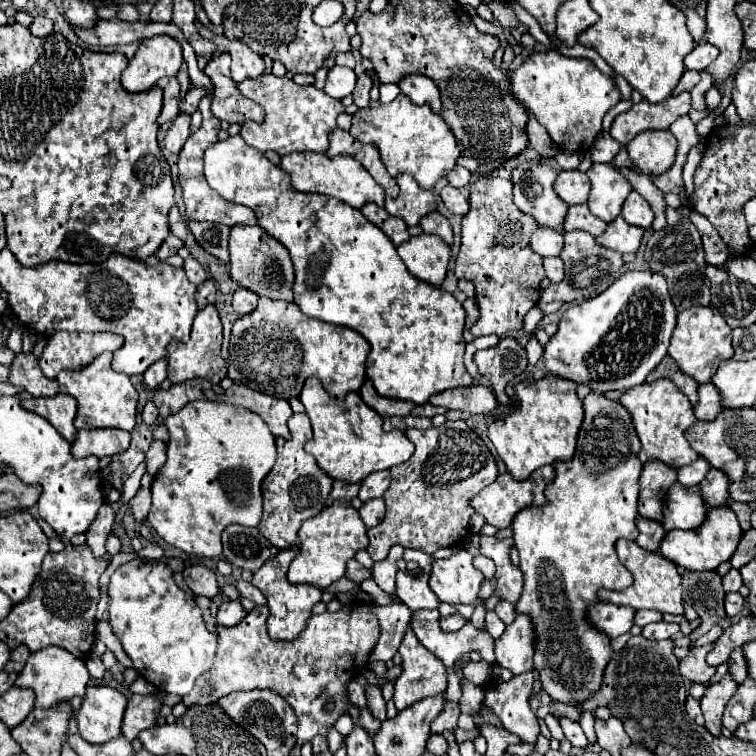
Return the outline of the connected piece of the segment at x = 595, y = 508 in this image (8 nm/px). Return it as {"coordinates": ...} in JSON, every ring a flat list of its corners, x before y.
{"coordinates":[[590,393,588,397,584,397,584,411,586,411,586,417,584,417,584,423,582,423,582,429,578,433,578,447,576,447,576,455,570,459,570,461,558,461,554,463,554,469,556,469,556,477,554,481,546,487,546,499,550,499,546,505,542,507,526,507,522,509,516,517,514,517,514,523,512,523,512,529,514,529,514,541,516,541,516,549,520,551,520,571,524,573,524,587,522,587,522,595,518,599,518,603,514,605,516,607,516,615,528,615,532,619,532,625,534,625,534,635,536,635,536,645,534,645,534,669,538,671,538,677,540,677,540,685,542,689,550,695,552,701,558,701,558,703,564,703,564,705,570,705,570,707,580,707,582,701,586,701,588,697,592,697,594,693,598,693,600,685,602,685,602,677,604,677,604,669,612,657,612,645,610,645,610,637,606,637,606,633,602,633,600,629,596,629,594,625,588,623,588,607,594,605,594,603,600,603,598,599,598,591,600,589,614,589,614,591,620,591,620,589,626,589,630,583,632,583,632,573,620,563,618,555,616,555,616,549,614,549,614,543,616,539,620,537,638,537,638,529,636,529,636,505,638,505,638,477,642,473,642,461,638,461,638,453,640,453,640,439,634,431,634,425,632,425,632,419,630,419,630,413,618,405,618,401,610,401,606,399,604,395,598,395,598,393]]}

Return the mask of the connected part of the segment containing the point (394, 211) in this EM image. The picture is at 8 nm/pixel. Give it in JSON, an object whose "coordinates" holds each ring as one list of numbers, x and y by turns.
{"coordinates":[[402,173,396,177,400,193,398,197,390,199,386,197,386,211,394,217,404,219,408,225,418,225,418,221,422,217,426,217,426,213,436,211,436,199,432,195,432,191,420,189,418,183,414,181,414,177]]}

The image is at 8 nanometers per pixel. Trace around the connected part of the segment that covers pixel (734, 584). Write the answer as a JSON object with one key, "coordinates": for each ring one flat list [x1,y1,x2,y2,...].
{"coordinates":[[730,569,730,571,724,575,722,583,724,583,724,591,738,591,738,589,742,587,740,571,738,571,738,569]]}

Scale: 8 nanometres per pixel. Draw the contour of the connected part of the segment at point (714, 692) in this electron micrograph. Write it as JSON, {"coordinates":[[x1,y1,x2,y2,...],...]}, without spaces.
{"coordinates":[[724,675,722,681,708,685,704,697,702,697,702,713,706,719,706,729,718,737,720,729,722,729,722,711,726,707,726,703,730,701,730,697,736,693,738,685,730,675]]}

